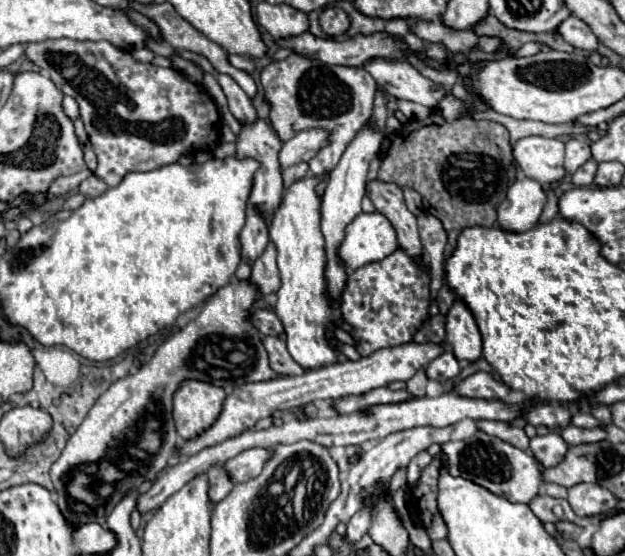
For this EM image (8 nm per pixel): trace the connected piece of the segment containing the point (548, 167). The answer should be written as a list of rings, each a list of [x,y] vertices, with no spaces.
[[[525,137],[513,145],[513,159],[523,173],[543,185],[563,179],[563,155],[565,145],[559,139]]]

